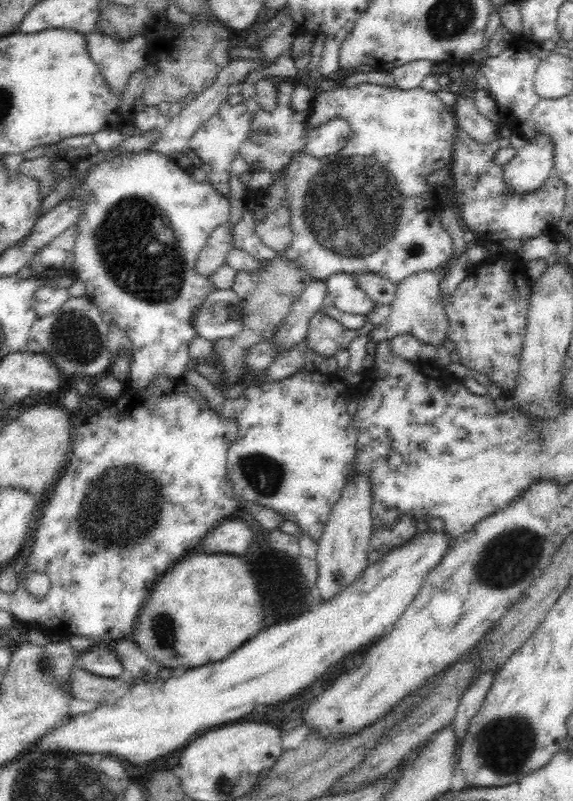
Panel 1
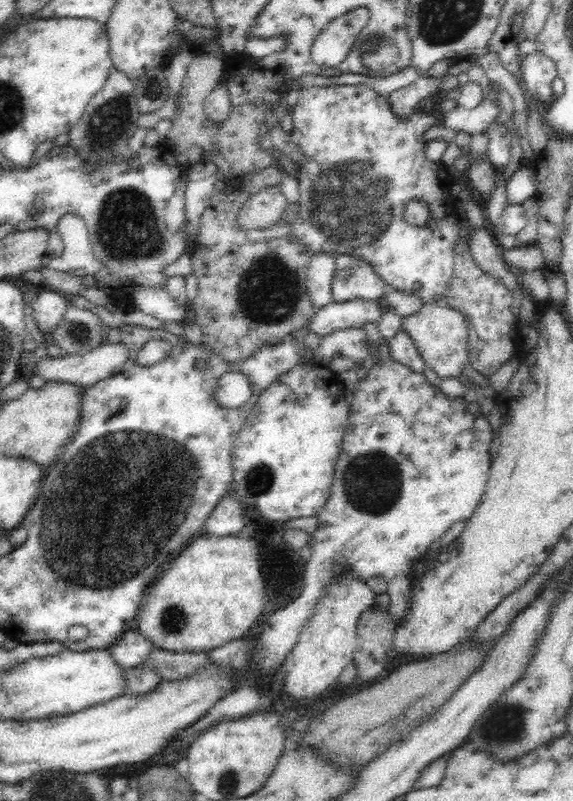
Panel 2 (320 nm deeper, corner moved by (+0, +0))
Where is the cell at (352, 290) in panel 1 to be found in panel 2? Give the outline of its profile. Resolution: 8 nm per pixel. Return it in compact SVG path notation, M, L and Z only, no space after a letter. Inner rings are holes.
M352 254L335 255L335 274L332 281L334 302L348 302L352 299L377 301L387 287L369 262ZM343 271L348 272L348 276L342 276L340 273Z

